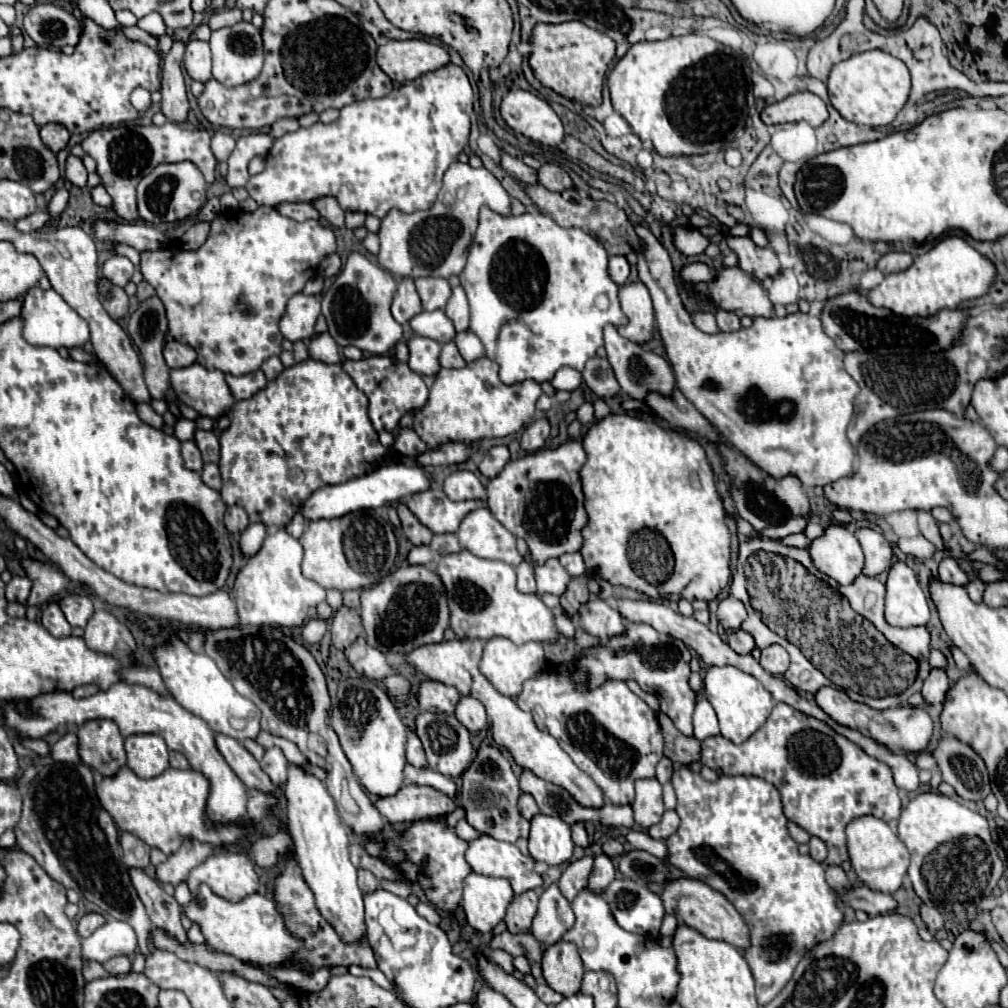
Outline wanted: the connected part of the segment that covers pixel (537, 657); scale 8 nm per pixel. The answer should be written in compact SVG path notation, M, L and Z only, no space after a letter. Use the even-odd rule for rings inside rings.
M492 637L484 645L484 655L480 661L480 671L482 675L496 687L498 693L516 699L522 691L524 681L532 679L536 673L540 673L546 667L546 655L540 643L524 643L524 645L514 645L506 637Z

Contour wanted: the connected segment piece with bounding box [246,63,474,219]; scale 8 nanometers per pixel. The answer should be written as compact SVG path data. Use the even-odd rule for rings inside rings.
M450 63L436 73L426 73L408 85L396 87L386 97L354 101L340 109L340 117L330 125L316 123L308 129L300 127L276 139L266 155L264 171L250 177L246 189L258 205L312 203L330 195L338 199L344 211L360 211L380 219L394 207L404 213L430 209L442 187L446 169L458 161L458 155L468 145L472 99L474 95L466 73L462 67Z

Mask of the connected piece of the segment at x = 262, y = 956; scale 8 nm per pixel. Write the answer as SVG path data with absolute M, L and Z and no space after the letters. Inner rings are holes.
M208 885L198 887L200 899L192 897L190 903L182 909L182 913L200 927L202 935L206 937L206 943L214 947L216 951L234 955L240 961L256 961L262 965L282 965L286 957L294 953L294 949L300 949L300 941L284 929L284 921L280 913L276 911L276 905L272 899L262 897L260 893L252 893L240 901L228 901L216 893Z

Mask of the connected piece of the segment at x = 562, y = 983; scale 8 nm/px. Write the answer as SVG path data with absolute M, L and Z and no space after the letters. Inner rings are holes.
M558 941L546 947L542 957L542 971L546 983L564 997L572 997L580 991L584 965L576 945Z

